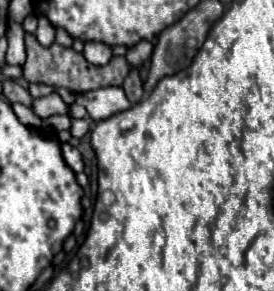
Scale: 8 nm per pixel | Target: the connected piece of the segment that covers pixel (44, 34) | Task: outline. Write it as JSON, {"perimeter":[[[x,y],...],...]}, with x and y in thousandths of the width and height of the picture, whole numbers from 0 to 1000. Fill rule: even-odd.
{"perimeter":[[[139,55],[139,103],[131,103],[131,131],[146,137],[146,151],[175,158],[197,144],[197,89],[182,82],[182,69],[168,55]]]}

